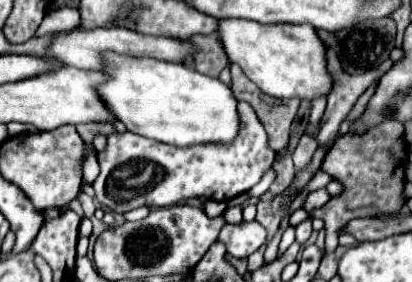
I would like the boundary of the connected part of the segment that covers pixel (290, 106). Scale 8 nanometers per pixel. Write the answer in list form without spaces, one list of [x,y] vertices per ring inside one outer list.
[[[232,64],[230,68],[236,68],[236,100],[246,100],[256,110],[256,114],[268,134],[270,148],[274,152],[284,150],[288,144],[290,124],[296,116],[300,100],[270,98],[264,92],[260,92],[260,88],[254,86],[236,64]]]

